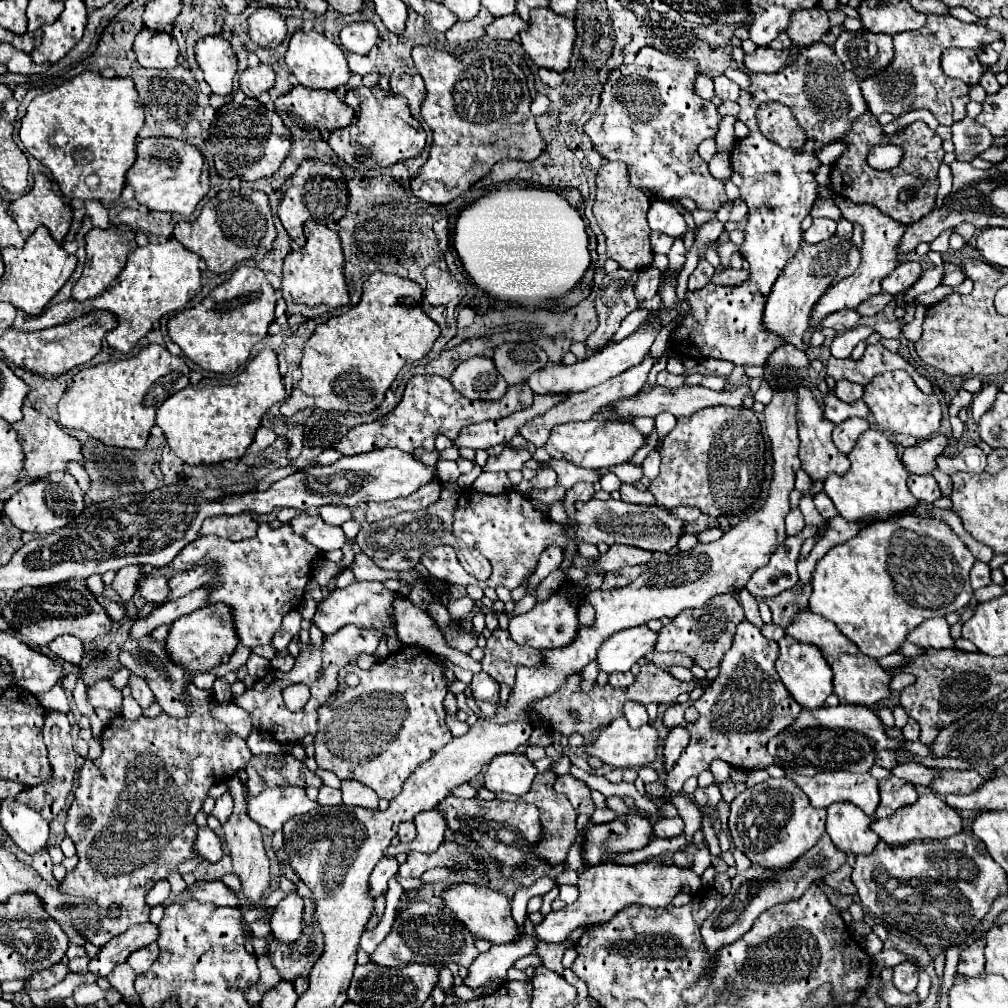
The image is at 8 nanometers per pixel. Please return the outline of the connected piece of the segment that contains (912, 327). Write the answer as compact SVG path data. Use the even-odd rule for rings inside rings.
M918 306L918 308L916 308L916 314L914 314L914 320L912 320L910 324L906 324L906 338L908 338L910 342L916 342L916 340L922 336L924 316L926 316L926 306Z

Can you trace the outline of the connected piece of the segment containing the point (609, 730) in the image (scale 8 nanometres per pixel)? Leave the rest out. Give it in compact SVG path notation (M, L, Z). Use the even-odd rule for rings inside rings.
M622 718L606 726L594 744L586 748L588 756L598 758L600 762L612 768L642 768L654 762L658 750L656 728L644 724L640 728L630 728Z

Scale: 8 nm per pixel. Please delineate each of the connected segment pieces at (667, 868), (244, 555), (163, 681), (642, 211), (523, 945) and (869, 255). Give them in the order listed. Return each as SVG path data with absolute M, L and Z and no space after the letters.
M652 858L634 866L616 864L616 862L602 862L598 866L584 868L584 872L578 876L578 890L580 896L574 904L564 906L562 910L554 912L554 916L544 916L544 920L536 926L536 938L544 942L562 942L572 930L580 926L592 926L592 924L604 924L614 914L624 910L626 906L640 904L650 908L662 908L672 902L672 898L684 888L690 886L692 894L700 890L702 882L700 876L696 876L690 868L680 870L674 864L666 864L660 858Z
M262 522L256 538L252 540L230 542L230 540L216 538L216 536L204 536L200 540L194 540L192 544L188 544L188 548L184 548L184 552L180 552L180 556L176 556L176 560L172 562L172 568L174 570L192 570L196 566L212 566L212 564L222 568L216 572L216 580L210 584L210 596L206 604L210 606L210 604L224 602L226 606L230 606L232 616L234 616L234 630L240 642L244 646L258 646L258 644L272 642L272 636L276 634L276 630L282 624L282 618L296 606L296 602L300 602L300 594L304 594L304 588L310 580L312 560L318 558L318 554L320 550L312 548L312 544L308 544L306 540L300 540L300 536L292 536L290 524L272 528L268 522Z
M148 636L148 640L126 640L120 648L118 658L122 666L148 682L150 690L156 696L156 702L164 712L168 712L170 716L184 716L184 712L188 712L188 708L184 708L184 704L178 700L180 694L184 694L188 678L184 676L184 672L180 672L180 668L176 668L176 664L168 664L168 656L164 656L164 640L154 640L152 636Z
M602 162L596 174L596 202L594 216L608 244L608 258L616 260L624 270L644 270L652 264L654 252L650 248L650 228L646 222L646 212L650 208L650 198L628 180L628 168L624 162Z
M524 934L520 936L520 940L516 940L516 944L496 944L492 946L488 952L480 954L470 966L468 966L468 976L464 978L464 984L468 988L478 988L486 982L490 982L492 978L506 978L508 968L512 968L512 964L526 956L532 954L536 948L536 938Z
M834 196L834 202L838 204L838 208L842 210L842 214L846 216L846 220L850 222L856 222L864 228L864 246L860 248L862 250L862 262L858 266L858 270L848 276L846 280L840 280L836 282L832 288L828 288L828 292L816 302L816 308L812 310L812 322L810 326L812 328L820 328L822 320L838 310L852 310L856 306L860 306L864 300L868 300L870 296L878 294L880 292L880 282L884 280L884 276L888 276L896 266L898 266L898 252L896 252L896 246L900 242L900 236L904 234L904 228L902 224L898 224L896 220L884 216L878 208L874 206L866 206L866 204L848 204L848 200L836 200Z

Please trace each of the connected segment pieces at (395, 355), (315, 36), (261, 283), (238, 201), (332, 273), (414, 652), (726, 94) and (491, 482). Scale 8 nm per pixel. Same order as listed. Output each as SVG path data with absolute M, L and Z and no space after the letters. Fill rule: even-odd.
M374 272L362 292L362 300L350 308L342 316L334 316L328 322L320 324L316 332L304 346L302 356L302 378L294 384L290 398L280 406L282 416L292 416L304 408L322 408L322 410L342 410L352 414L368 414L378 408L384 400L386 390L396 380L398 372L408 362L416 362L424 358L430 350L434 340L440 336L438 324L422 312L422 288L416 286L408 278L400 278L396 274L382 274Z
M302 30L294 32L286 52L286 66L302 86L314 90L338 90L340 86L346 86L350 78L350 68L346 64L344 52L330 38L318 34L316 30L310 30L308 34Z
M240 266L228 282L216 286L198 306L174 314L168 320L168 334L184 356L200 368L218 374L234 374L246 364L254 344L266 336L266 328L274 320L274 294L262 270Z
M246 188L244 192L220 192L214 200L206 202L194 222L178 222L174 226L174 238L184 248L196 252L206 262L206 268L216 274L228 272L242 260L262 258L272 250L272 242L276 238L268 196L252 188Z
M306 224L306 246L296 252L290 252L284 258L284 276L282 276L282 298L288 306L288 314L302 314L306 318L308 308L322 306L322 310L336 310L350 304L350 294L346 278L342 274L344 254L340 248L340 236L322 224Z
M404 646L400 652L390 654L390 658L376 662L370 670L362 670L354 663L348 664L338 674L338 690L318 710L318 732L314 736L314 758L318 766L332 770L340 780L358 780L370 786L380 798L392 800L400 794L400 784L404 784L406 776L452 740L444 712L446 694L448 688L442 662L418 646ZM349 673L355 673L360 678L356 688L348 688L344 684L344 676Z
M718 76L714 78L714 86L716 86L716 96L724 102L724 100L738 100L740 96L740 86L732 80L728 80L726 76Z
M482 472L472 484L472 488L484 494L500 494L500 492L508 492L512 486L506 472Z

